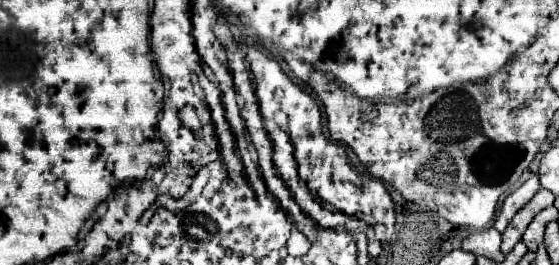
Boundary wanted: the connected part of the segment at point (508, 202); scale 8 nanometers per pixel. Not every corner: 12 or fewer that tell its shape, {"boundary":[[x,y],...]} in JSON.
{"boundary":[[539,175],[527,179],[503,201],[495,227],[503,233],[509,221],[539,189]]}

